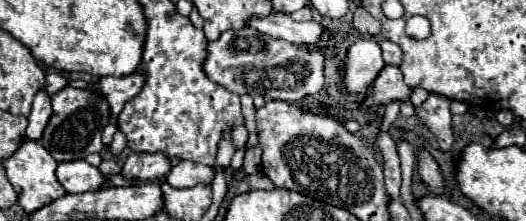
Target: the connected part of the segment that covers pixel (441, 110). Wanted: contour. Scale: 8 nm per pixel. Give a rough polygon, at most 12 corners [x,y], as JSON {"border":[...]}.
{"border":[[431,94],[415,108],[435,134],[441,150],[451,150],[451,100]]}

